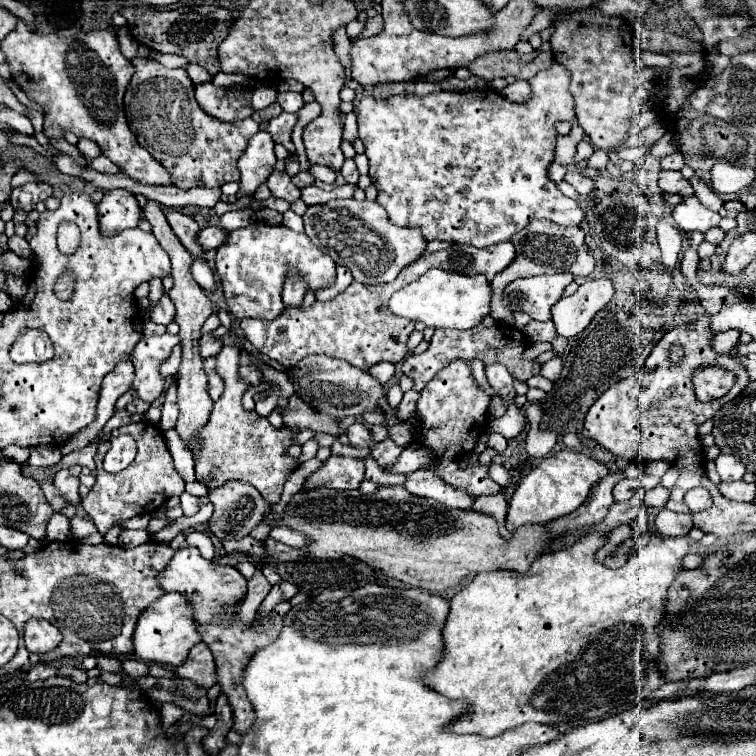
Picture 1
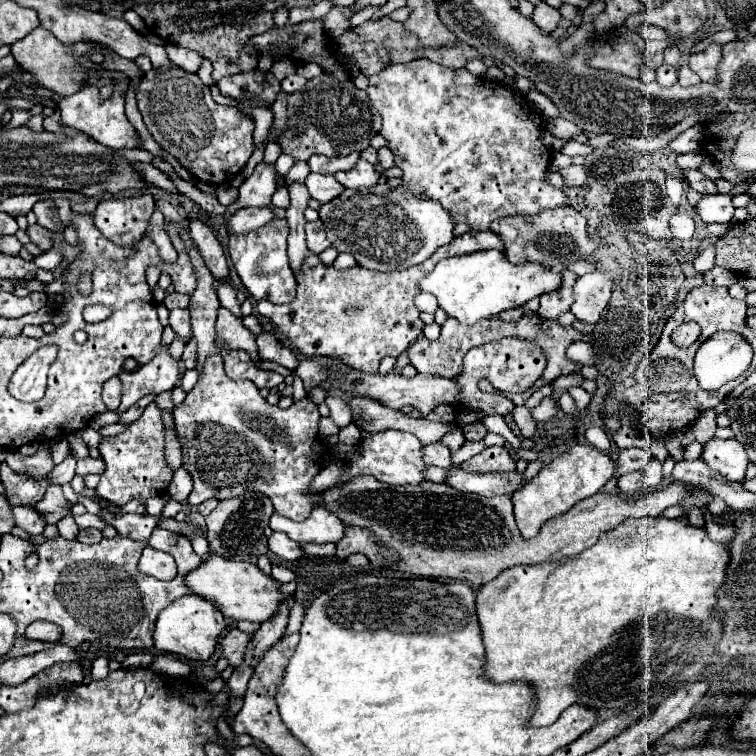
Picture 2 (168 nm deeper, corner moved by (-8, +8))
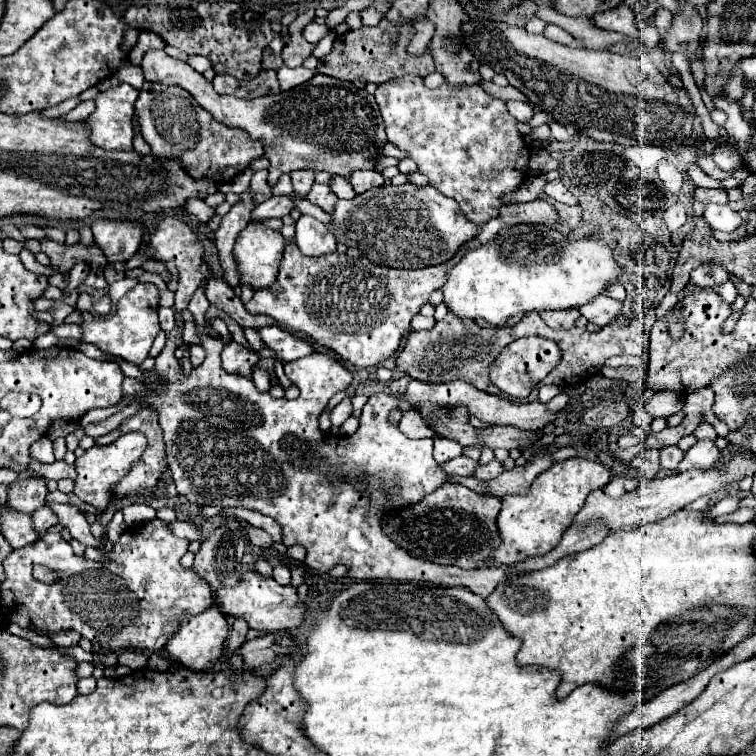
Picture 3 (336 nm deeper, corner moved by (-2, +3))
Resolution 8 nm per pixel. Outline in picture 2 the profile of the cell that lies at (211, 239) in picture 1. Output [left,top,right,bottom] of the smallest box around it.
[230,204,274,234]

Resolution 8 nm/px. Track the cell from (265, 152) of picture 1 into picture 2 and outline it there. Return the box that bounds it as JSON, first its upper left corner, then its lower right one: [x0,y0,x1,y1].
[226,162,276,226]

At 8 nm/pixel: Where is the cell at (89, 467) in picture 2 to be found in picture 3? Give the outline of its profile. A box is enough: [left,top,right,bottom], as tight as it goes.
[74,433,146,509]

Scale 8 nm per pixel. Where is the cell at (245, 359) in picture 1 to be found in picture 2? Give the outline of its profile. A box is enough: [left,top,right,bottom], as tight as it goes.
[256,332,298,374]

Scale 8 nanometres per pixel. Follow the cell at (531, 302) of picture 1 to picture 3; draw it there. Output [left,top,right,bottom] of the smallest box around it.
[540,309,580,329]

